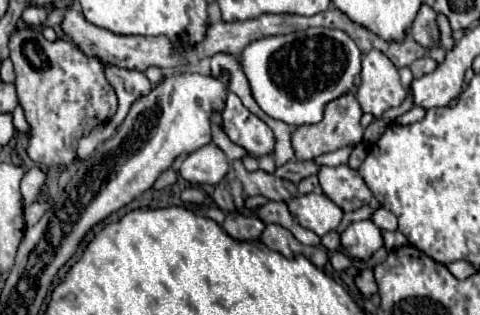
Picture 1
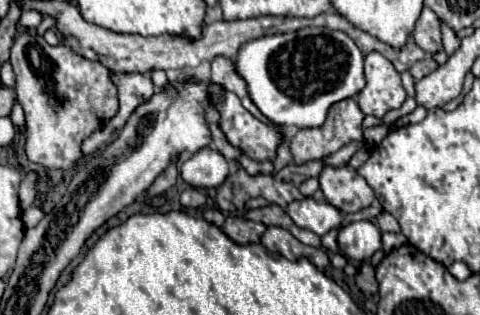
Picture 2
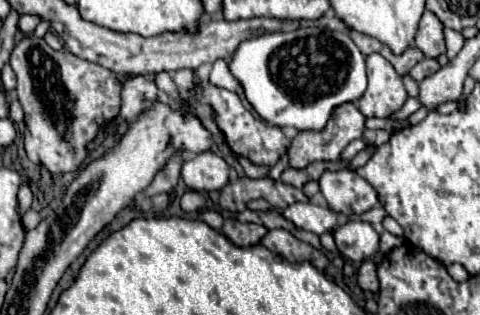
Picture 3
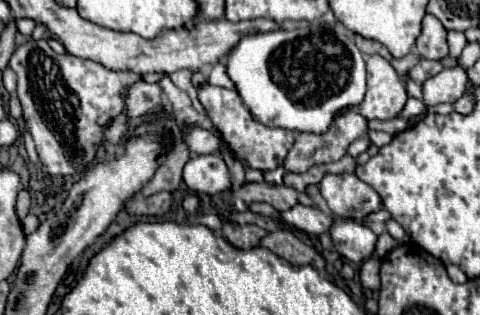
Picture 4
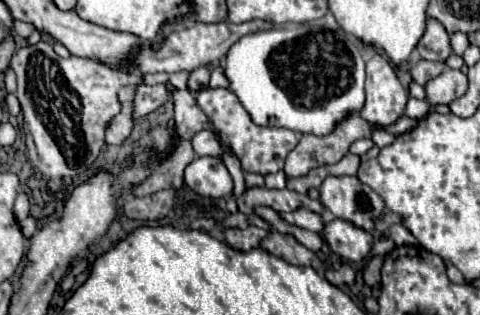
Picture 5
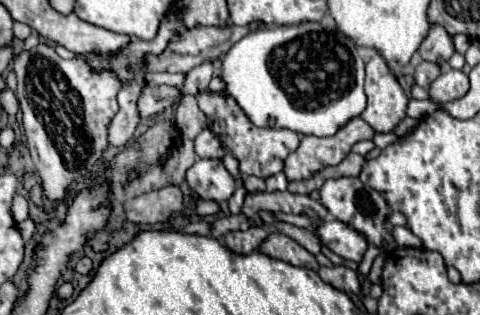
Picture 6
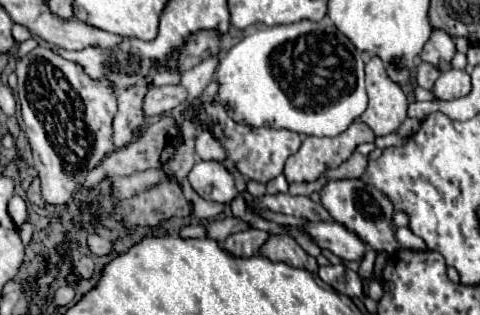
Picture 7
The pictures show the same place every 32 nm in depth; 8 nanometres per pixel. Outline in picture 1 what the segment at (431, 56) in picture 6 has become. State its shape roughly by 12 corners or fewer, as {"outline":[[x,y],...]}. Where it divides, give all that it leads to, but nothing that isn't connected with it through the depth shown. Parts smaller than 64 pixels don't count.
{"outline":[[422,4],[408,34],[424,48],[440,46],[436,12]]}

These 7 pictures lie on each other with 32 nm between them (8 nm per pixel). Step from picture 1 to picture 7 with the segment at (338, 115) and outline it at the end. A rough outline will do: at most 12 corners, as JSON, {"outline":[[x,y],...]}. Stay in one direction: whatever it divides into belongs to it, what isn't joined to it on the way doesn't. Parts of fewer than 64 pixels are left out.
{"outline":[[354,120],[334,138],[308,136],[286,160],[288,182],[316,180],[374,132]]}

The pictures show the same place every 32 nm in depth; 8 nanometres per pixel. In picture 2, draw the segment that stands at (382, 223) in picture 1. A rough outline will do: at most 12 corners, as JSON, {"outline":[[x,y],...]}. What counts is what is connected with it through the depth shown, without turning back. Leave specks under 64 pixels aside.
{"outline":[[380,212],[376,224],[386,232],[400,232],[390,212]]}

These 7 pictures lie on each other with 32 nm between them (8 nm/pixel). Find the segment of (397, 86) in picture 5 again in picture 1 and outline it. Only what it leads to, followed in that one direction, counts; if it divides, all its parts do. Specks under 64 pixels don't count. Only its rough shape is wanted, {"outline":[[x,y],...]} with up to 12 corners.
{"outline":[[380,50],[362,56],[356,98],[382,116],[408,92]]}

